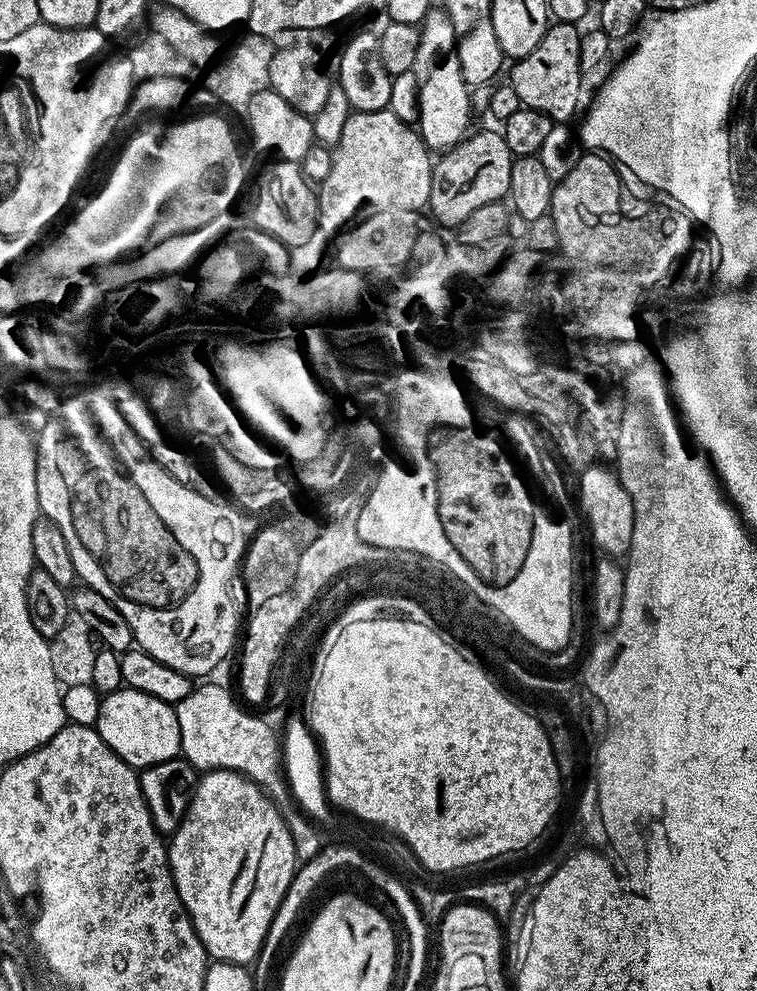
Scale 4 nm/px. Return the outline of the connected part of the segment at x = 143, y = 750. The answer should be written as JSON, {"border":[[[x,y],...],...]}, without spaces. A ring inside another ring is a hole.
{"border":[[[124,686],[118,692],[109,692],[100,701],[100,712],[94,725],[101,738],[130,765],[143,770],[152,764],[161,764],[180,756],[178,718],[173,705],[162,702],[150,694]]]}

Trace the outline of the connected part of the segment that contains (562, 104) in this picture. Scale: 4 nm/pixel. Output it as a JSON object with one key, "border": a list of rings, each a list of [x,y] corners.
{"border":[[[553,23],[546,30],[542,42],[538,42],[530,54],[511,65],[510,83],[523,107],[538,110],[553,122],[571,121],[571,116],[580,104],[580,34],[581,29],[575,24]]]}

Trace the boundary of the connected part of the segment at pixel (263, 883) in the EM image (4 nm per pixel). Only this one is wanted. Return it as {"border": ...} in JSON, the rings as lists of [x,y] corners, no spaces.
{"border":[[[225,768],[208,770],[201,776],[204,777],[197,782],[196,789],[190,792],[188,809],[184,812],[184,817],[178,826],[178,830],[171,833],[170,839],[167,841],[168,865],[172,871],[174,886],[178,890],[178,898],[182,902],[184,909],[188,911],[188,917],[198,934],[198,938],[202,942],[204,951],[208,953],[213,961],[248,966],[260,955],[260,949],[263,948],[264,939],[270,930],[270,922],[274,918],[282,898],[288,893],[288,888],[293,884],[294,877],[297,875],[298,861],[296,851],[294,850],[294,842],[290,838],[290,830],[286,826],[282,814],[275,804],[272,803],[272,799],[268,796],[267,792],[263,788],[258,787],[253,780],[248,780],[244,776],[239,776],[237,772],[231,772]]]}

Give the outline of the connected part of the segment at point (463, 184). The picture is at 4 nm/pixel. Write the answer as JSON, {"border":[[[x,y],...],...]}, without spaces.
{"border":[[[480,132],[464,141],[455,150],[439,157],[434,168],[434,183],[430,212],[444,224],[468,222],[476,210],[488,203],[503,201],[512,190],[512,165],[514,157],[506,146],[503,135],[496,132]]]}

